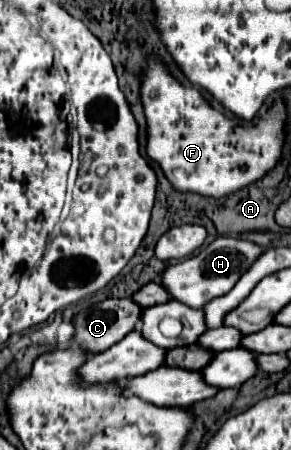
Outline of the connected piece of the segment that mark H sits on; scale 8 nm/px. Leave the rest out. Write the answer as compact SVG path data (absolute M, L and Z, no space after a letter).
M216 238L212 244L200 250L198 256L186 258L178 264L170 264L166 270L162 270L158 282L160 286L166 288L172 300L184 302L186 306L192 308L202 308L208 300L226 294L260 254L262 248L252 242L238 240L238 238Z

